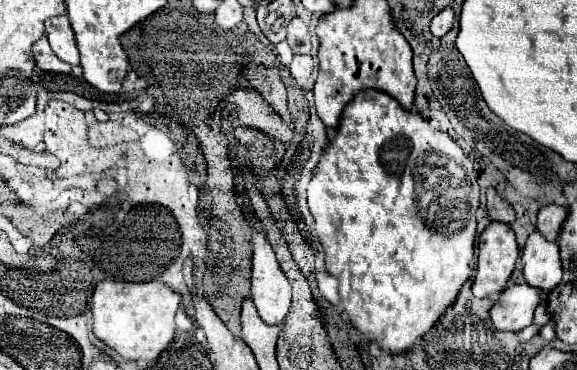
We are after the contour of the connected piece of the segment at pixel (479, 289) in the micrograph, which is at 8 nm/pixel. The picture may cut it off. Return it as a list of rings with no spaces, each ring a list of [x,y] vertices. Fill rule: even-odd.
[[[490,222],[480,236],[478,268],[472,284],[472,294],[486,298],[506,288],[518,258],[514,230],[504,222]]]

